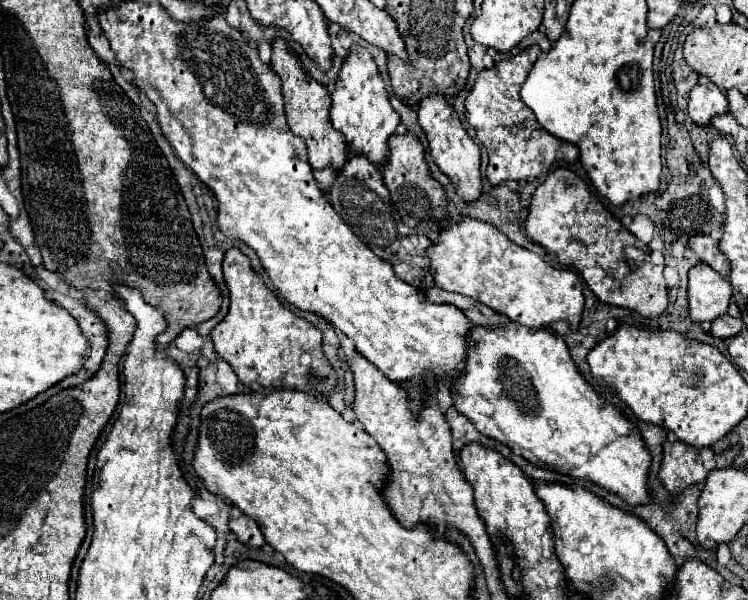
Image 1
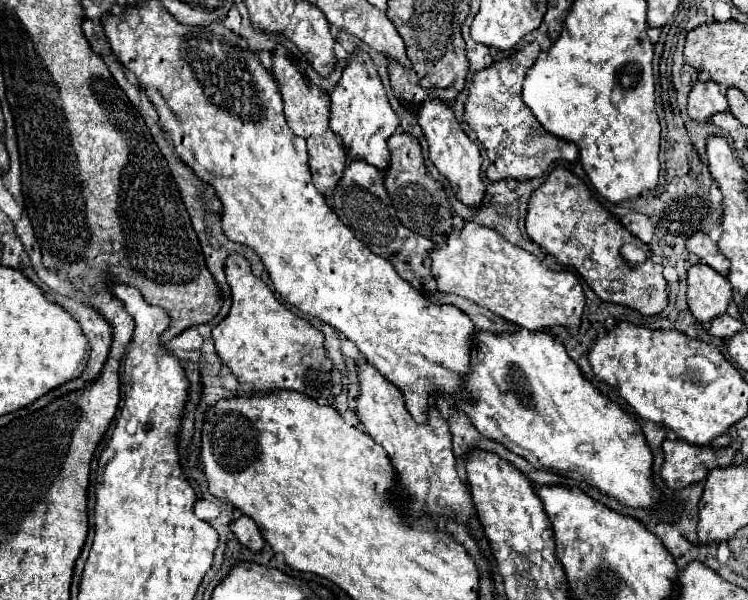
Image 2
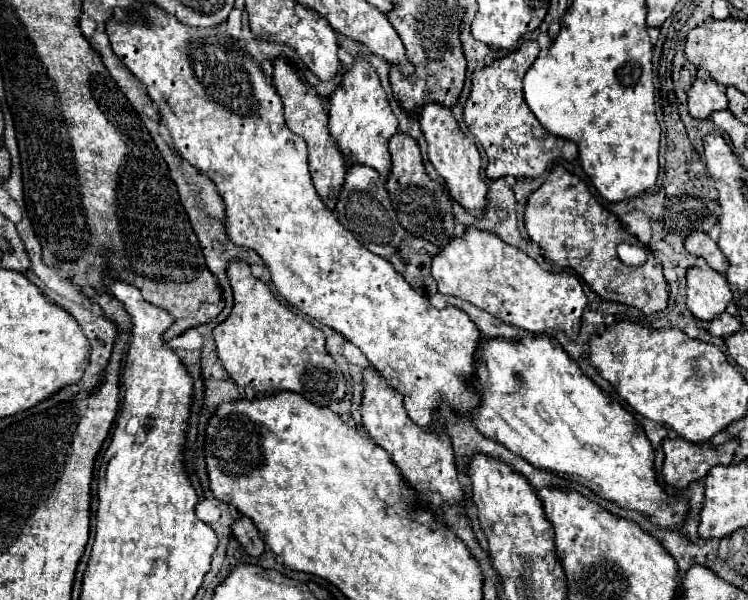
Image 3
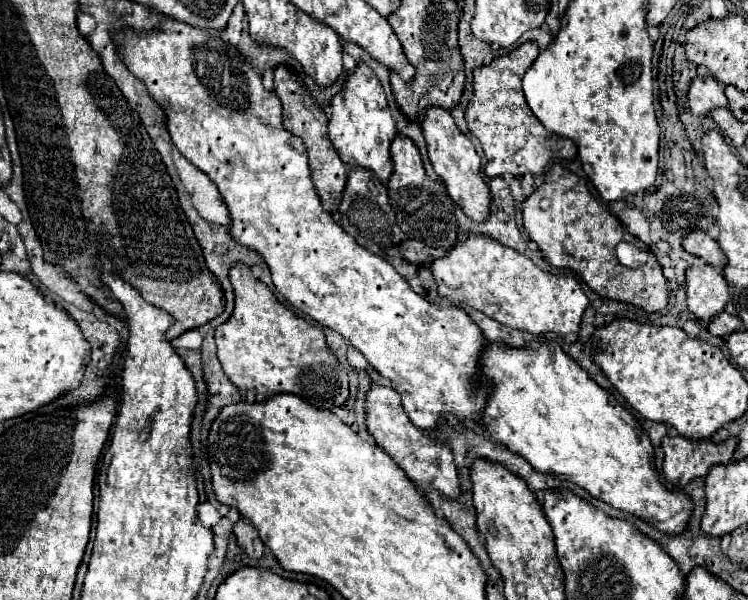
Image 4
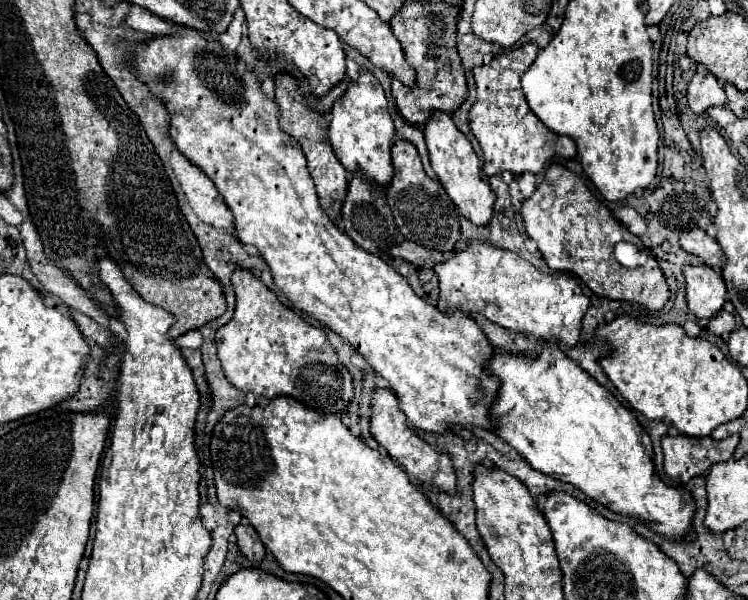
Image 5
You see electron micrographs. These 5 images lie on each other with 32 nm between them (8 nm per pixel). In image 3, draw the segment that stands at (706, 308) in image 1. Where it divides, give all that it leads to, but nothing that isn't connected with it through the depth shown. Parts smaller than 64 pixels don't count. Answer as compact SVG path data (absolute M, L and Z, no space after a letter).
M700 266L700 268L688 268L686 272L688 288L688 310L704 322L710 322L718 314L726 310L726 304L732 300L730 286L722 274L718 274L710 266Z

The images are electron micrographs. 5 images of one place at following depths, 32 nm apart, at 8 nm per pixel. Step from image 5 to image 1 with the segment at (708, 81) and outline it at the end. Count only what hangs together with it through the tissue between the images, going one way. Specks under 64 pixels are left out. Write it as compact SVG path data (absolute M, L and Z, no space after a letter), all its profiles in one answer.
M706 82L706 84L696 84L692 88L688 100L688 116L696 124L706 126L714 116L724 112L728 112L728 100L716 84Z

